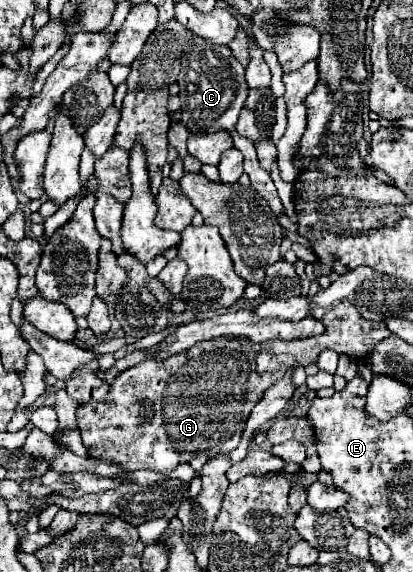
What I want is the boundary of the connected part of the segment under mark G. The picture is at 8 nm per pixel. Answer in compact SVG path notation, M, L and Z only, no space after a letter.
M340 302L328 310L322 318L326 332L318 338L306 340L274 340L274 342L252 342L248 338L214 338L208 342L194 344L188 352L174 354L166 362L146 360L126 372L122 372L110 388L106 400L90 400L88 404L78 406L76 418L82 434L82 442L88 454L100 460L112 460L122 468L134 470L154 470L168 474L178 464L190 462L206 450L206 456L218 456L234 450L242 438L242 430L250 410L258 404L264 390L280 380L290 366L310 366L316 364L322 350L334 350L346 354L352 360L362 360L372 354L374 346L390 336L386 322L364 320L350 302Z

